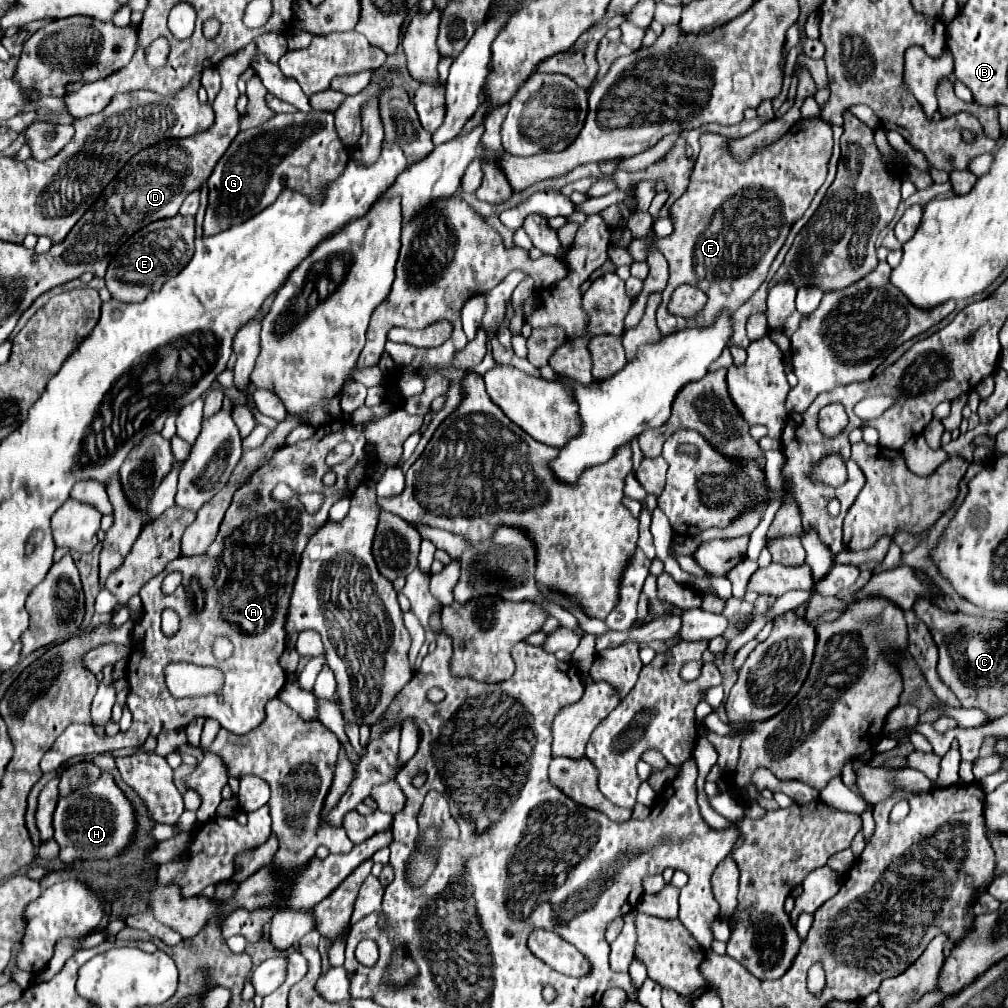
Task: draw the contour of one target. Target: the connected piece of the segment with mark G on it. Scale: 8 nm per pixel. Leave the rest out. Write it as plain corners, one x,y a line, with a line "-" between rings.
331,112
277,114
257,128
239,132
207,180
209,206
203,234
217,234
245,222
273,204
283,190
295,190
319,202
325,186
343,174
347,162
349,150
335,132

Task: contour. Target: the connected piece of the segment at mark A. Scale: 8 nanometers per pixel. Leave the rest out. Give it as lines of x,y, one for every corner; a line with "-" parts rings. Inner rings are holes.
331,420
325,422
321,428
321,434
313,434
309,440
301,440
293,446
285,446
279,448
277,454
271,458
271,464
261,466
259,470
255,470
249,480
235,492
233,502
221,522
219,534
213,540
213,544
209,546
209,550
201,556
179,556
177,560
169,562
169,566
165,568
163,574
157,574
155,578
151,578
139,592
141,600
143,600
143,618
141,622
135,624
133,630
133,650
129,656
129,664
127,664
127,682
129,682
129,696
127,696
127,708
133,714
133,724
127,732
119,732
117,736
99,736
95,733
92,725
73,723
65,728
65,732
57,738
57,742
45,752
43,760
41,760
41,770
43,772
55,772
65,760
73,758
73,756
87,756
87,754
105,754
111,750
119,750
119,748
127,748
127,746
141,746
147,736
157,736
161,730
181,730
185,728
193,718
215,718
221,722
223,728
235,732
235,734
247,734
251,732
255,726
259,726
265,718
265,704
269,698
277,696
279,690
285,686
285,670
279,664
281,654
285,652
285,644
287,644
287,630
285,630
285,614
289,612
289,598
293,594
293,582
297,578
297,562
301,560
301,554
309,542
309,538
327,522
329,518
329,508
333,506
335,500
339,500
339,496
343,494
343,490
347,492
347,474
351,470
351,466
361,460
369,472
371,462
367,464
367,454
365,454
365,434
363,434
363,424
343,424
343,420
-
343,440
349,440
353,444
353,454
349,460
345,460
343,464
335,466
337,468
337,482
335,486
323,486
321,478
323,474
329,470
329,466
325,464
325,456
-
305,466
315,466
315,476
301,476
301,468
-
285,482
291,488
295,488
297,496
305,494
305,492
317,492
323,496
323,504
315,514
309,514
305,510
305,506
299,502
299,498
291,498
291,504
285,502
277,502
271,498
271,490
279,484
-
251,490
261,490
261,500
255,504
255,508
249,510
239,510
239,502
245,494
249,494
-
179,570
183,574
183,582
181,586
171,594
165,596
161,592
161,580
-
165,608
171,608
179,614
181,618
181,628
175,636
165,636
161,630
161,612
-
223,636
229,638
235,646
233,654
227,660
215,660
213,656
213,644
215,640
-
175,662
193,662
199,666
217,666
225,672
225,686
223,686
223,700
219,702
215,696
201,696
201,698
173,698
167,684
165,684
165,666
175,664

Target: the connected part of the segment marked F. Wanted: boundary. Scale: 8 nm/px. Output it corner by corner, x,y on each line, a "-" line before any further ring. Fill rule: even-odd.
801,118
791,126
791,130
781,140
777,140
769,148
759,150
747,162
735,162
729,156
723,136
705,134
701,138
701,152
697,156
689,188
669,208
673,234
657,242
657,246
663,250
669,262
669,272
671,272
667,288
663,292
663,302
657,310
657,326
663,336
673,330
685,330
685,326
705,326
705,322
713,322
713,318
717,318
717,310
725,310
725,306
729,306
729,310
735,312
761,286
791,226
805,214
815,192
823,186
831,152
833,152
833,130
831,124
821,118
809,118
809,120
-
681,284
697,286
709,296
707,306
697,316
699,320
669,314
667,304
671,300
673,290

